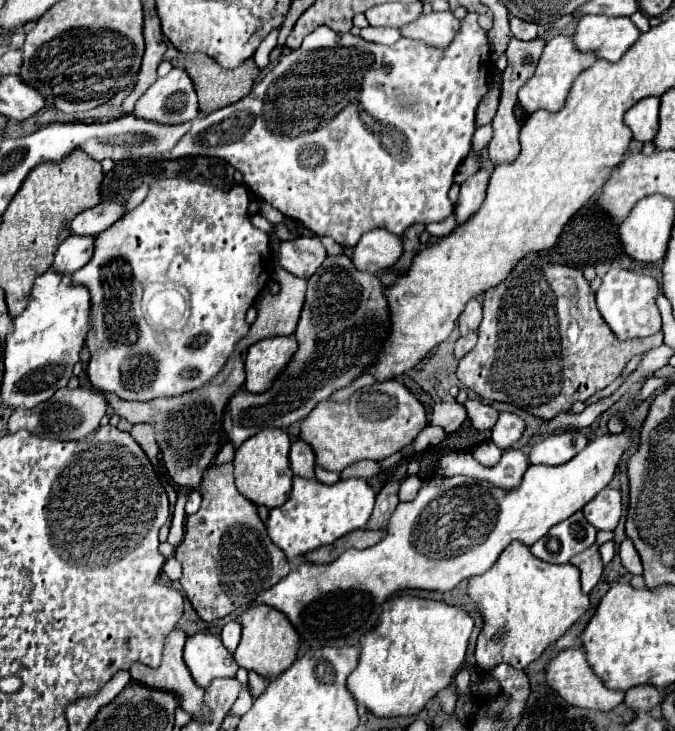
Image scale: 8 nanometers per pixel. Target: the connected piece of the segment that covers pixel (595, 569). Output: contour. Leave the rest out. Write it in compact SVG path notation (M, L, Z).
M592 545L588 547L586 551L578 553L574 559L570 559L572 565L576 565L580 569L580 581L582 581L582 593L590 593L600 575L602 575L602 561L600 561L600 555L598 555L598 545Z

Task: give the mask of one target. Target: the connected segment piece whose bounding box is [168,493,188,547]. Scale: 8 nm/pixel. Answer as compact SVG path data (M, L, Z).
M180 493L178 495L178 503L174 507L174 515L172 515L172 525L170 525L170 535L168 535L168 543L170 545L178 545L184 537L184 519L186 519L186 513L184 513L184 507L188 498L187 493Z

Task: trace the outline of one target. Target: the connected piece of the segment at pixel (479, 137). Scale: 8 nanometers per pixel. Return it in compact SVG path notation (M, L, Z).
M482 125L476 129L474 137L472 137L472 149L482 149L490 143L492 139L492 125Z

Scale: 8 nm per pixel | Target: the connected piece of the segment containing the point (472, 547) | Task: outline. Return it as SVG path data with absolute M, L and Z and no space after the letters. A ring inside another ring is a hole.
M604 435L590 441L584 451L580 451L574 459L564 465L546 467L546 465L530 465L524 473L524 479L518 489L502 491L490 485L488 481L474 481L472 477L454 475L446 479L442 485L426 483L418 491L414 501L400 503L388 523L386 537L368 549L350 549L342 553L336 561L316 565L316 563L302 563L300 569L290 571L282 581L270 587L258 601L252 605L270 605L282 611L288 621L300 633L300 639L308 645L330 645L330 647L344 647L344 645L358 645L360 637L374 629L378 617L382 613L382 603L400 589L424 589L424 591L450 591L460 581L470 579L474 575L486 573L506 549L508 543L514 539L522 541L524 545L534 545L540 537L548 533L548 529L576 511L580 511L598 491L602 491L618 467L622 453L630 447L630 435Z

